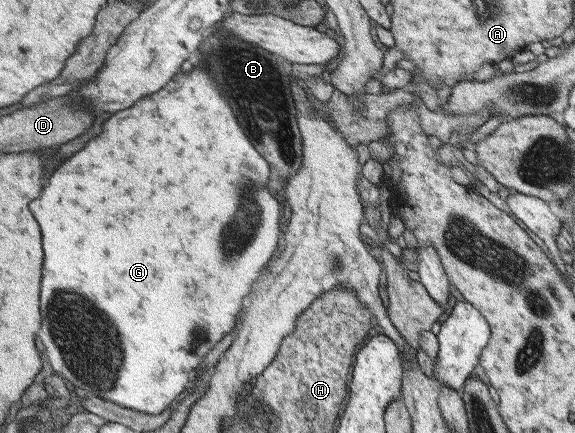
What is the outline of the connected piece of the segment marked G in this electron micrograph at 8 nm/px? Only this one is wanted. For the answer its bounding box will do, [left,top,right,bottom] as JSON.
[30,66,287,414]

